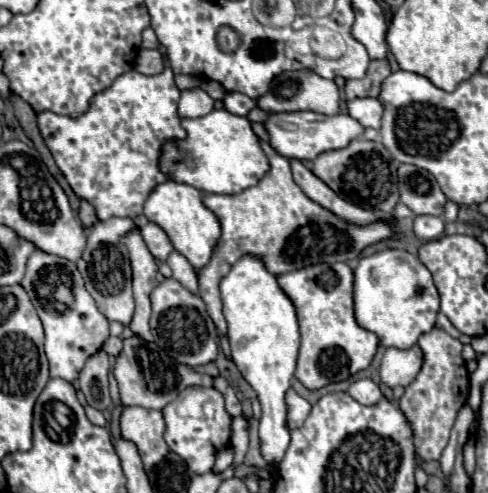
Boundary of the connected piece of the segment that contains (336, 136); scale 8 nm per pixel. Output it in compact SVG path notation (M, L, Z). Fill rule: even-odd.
M296 111L296 113L272 113L268 121L264 123L268 135L270 135L270 145L284 157L288 159L300 159L300 161L314 161L320 153L332 151L332 149L342 149L346 147L352 139L362 137L364 127L352 119L346 113L328 117L312 111Z

